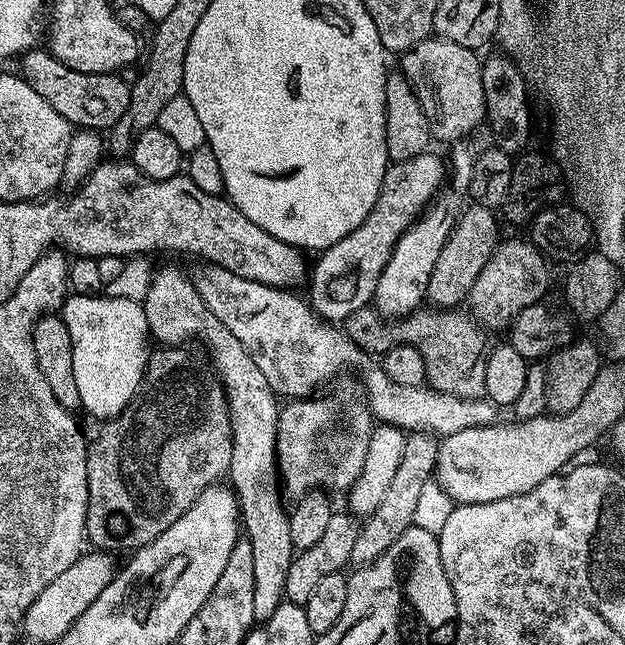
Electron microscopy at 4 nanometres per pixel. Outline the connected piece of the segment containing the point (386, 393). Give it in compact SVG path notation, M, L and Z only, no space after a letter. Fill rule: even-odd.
M372 362L364 372L362 391L369 410L379 423L392 424L395 428L405 429L409 433L430 432L437 438L443 438L450 434L458 434L458 430L481 428L487 424L495 424L498 420L497 405L487 398L462 400L436 392L427 386L398 386L398 382L390 382L390 378L386 378L386 374L376 362Z

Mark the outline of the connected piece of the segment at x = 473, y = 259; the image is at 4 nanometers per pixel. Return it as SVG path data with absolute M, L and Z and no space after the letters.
M469 203L468 209L461 216L455 217L452 233L441 246L438 260L434 262L434 270L428 275L427 303L441 310L456 310L468 299L468 291L474 286L478 274L482 274L482 266L491 258L497 246L496 216L497 213L480 204Z

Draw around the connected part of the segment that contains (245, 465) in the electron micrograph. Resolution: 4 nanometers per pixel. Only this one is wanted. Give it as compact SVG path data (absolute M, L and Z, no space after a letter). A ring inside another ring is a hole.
M172 264L166 265L165 268L157 267L153 271L152 281L146 290L142 303L146 310L146 322L151 339L160 346L188 346L191 345L191 340L201 340L205 348L203 351L206 353L211 367L220 377L220 383L224 385L224 395L228 397L228 413L232 427L232 461L228 467L227 479L235 491L240 506L242 528L252 547L254 614L257 621L266 621L274 614L277 606L285 601L286 574L290 570L294 555L294 549L290 542L288 512L286 507L284 508L283 502L280 501L281 493L278 488L278 493L276 493L276 488L272 485L272 476L274 480L274 469L277 467L276 426L280 416L278 397L266 382L262 370L258 370L254 358L250 358L246 346L242 346L242 342L238 342L238 338L234 338L234 334L230 334L230 330L226 330L226 326L222 326L222 322L218 322L218 318L214 318L210 306L206 306L206 302L202 302L202 294L198 294L195 283L189 278L189 275L187 278L180 269L175 268Z

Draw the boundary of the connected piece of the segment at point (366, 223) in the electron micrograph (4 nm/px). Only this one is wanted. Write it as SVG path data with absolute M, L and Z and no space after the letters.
M425 150L414 158L389 163L384 171L378 198L366 214L362 226L358 226L346 238L334 242L334 246L323 249L310 268L310 283L307 285L307 303L313 312L325 322L342 322L354 310L367 308L373 303L378 286L378 278L396 240L412 224L412 221L433 203L440 179L444 176L444 164L432 153Z

